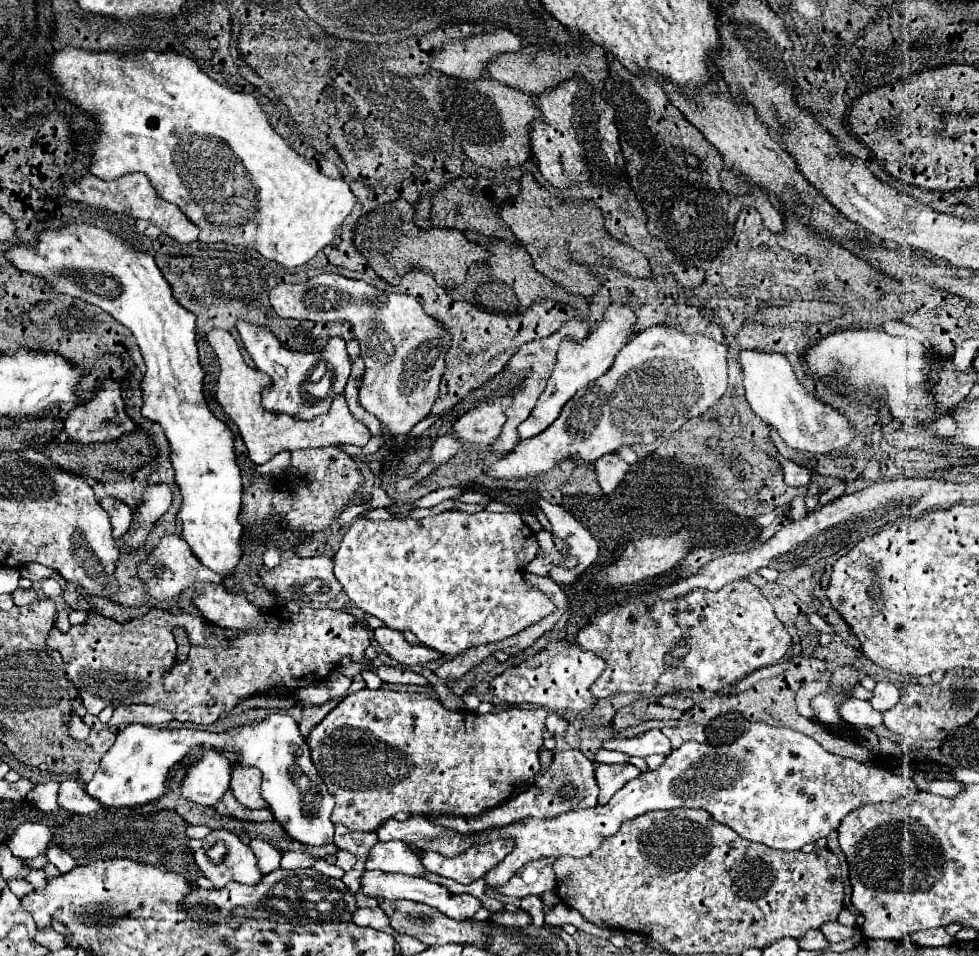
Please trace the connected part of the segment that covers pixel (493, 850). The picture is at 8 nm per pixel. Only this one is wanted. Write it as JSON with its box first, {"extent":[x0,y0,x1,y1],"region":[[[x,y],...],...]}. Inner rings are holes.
{"extent":[419,838,515,884],"region":[[[497,838],[487,844],[475,844],[455,858],[445,858],[433,850],[423,850],[419,852],[419,856],[427,872],[435,872],[461,884],[471,884],[479,880],[485,872],[489,872],[493,866],[497,866],[513,848],[515,842],[512,840]]]}

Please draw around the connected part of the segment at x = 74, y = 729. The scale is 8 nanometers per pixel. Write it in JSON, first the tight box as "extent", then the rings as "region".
{"extent":[67,714,89,740],"region":[[[71,714],[69,722],[67,722],[67,732],[75,740],[85,740],[89,736],[89,726],[77,714]]]}

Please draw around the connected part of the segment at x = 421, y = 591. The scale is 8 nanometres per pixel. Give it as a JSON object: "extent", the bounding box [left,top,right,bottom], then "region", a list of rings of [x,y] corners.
{"extent":[333,510,557,656],"region":[[[459,510],[441,512],[421,520],[391,518],[371,522],[359,516],[349,526],[333,556],[335,578],[351,602],[365,614],[373,614],[393,630],[411,630],[421,644],[445,656],[459,656],[481,644],[505,640],[557,610],[555,602],[539,588],[523,580],[525,566],[539,554],[533,530],[519,514],[491,514],[487,510],[465,514]]]}

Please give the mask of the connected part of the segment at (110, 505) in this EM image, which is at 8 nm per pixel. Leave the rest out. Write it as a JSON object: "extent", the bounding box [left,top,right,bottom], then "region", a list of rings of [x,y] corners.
{"extent":[101,498,133,540],"region":[[[103,498],[101,508],[109,514],[109,520],[113,524],[113,538],[119,540],[131,528],[133,510],[127,504],[123,504],[121,500],[115,500],[115,498]]]}

